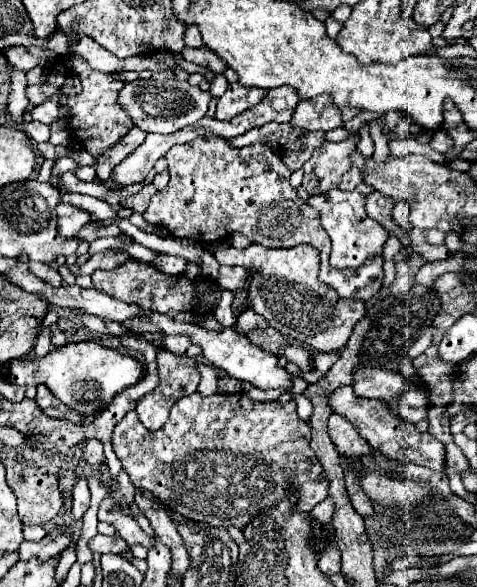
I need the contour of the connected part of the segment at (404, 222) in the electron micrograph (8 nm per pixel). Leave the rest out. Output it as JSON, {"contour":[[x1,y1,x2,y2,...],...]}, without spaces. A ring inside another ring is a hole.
{"contour":[[403,201,396,202,392,214,397,225,407,232,410,228,409,205]]}

